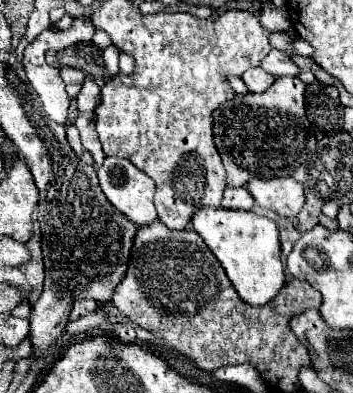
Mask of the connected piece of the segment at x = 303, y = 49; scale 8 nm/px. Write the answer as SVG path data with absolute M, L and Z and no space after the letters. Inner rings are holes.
M289 30L289 32L291 32L291 36L293 36L293 48L295 48L295 54L299 54L299 56L309 56L309 54L313 54L313 48L311 48L305 40L301 40L297 32L293 32L293 30Z

